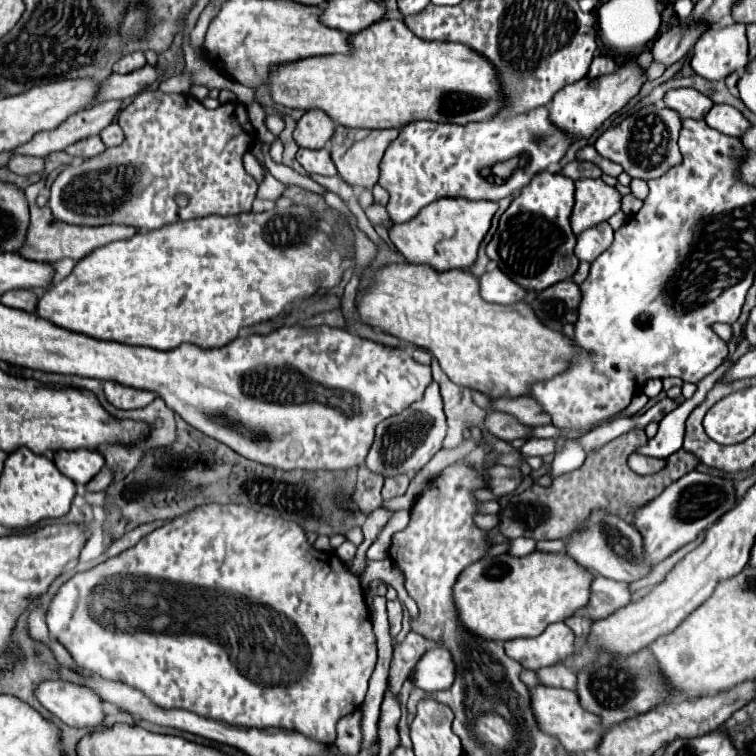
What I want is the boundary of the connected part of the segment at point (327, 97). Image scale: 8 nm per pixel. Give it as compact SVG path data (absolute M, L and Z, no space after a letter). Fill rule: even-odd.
M378 20L366 30L350 36L348 54L328 54L310 56L296 62L284 62L270 68L268 92L272 100L280 106L292 110L324 110L336 124L350 128L364 126L388 126L400 128L416 120L432 122L482 122L492 118L500 106L500 92L496 82L496 70L476 52L468 50L464 44L452 42L428 42L420 40L402 20Z

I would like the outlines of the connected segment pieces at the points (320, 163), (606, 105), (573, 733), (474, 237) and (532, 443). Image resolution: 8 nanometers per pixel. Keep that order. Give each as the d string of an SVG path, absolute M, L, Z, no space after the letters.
M300 148L296 160L302 164L302 168L308 174L322 174L322 176L336 176L338 174L338 170L330 158L328 148L322 148L322 150Z
M628 60L616 74L600 76L596 80L582 78L580 82L568 84L556 92L556 96L548 106L550 122L572 140L582 140L582 138L588 140L612 114L622 110L638 94L644 80L646 76L636 66L636 60Z
M536 686L536 688L528 688L530 692L530 708L532 714L536 718L538 728L544 734L550 734L554 738L558 738L558 742L568 750L568 752L584 752L584 750L594 750L596 744L600 742L604 730L600 728L600 720L582 710L578 704L578 698L572 690L564 690L564 688L554 688L554 686Z
M440 198L428 204L416 218L412 218L412 222L394 224L390 228L390 240L412 264L426 264L436 272L470 270L478 258L478 246L484 240L496 210L498 210L496 202Z
M530 438L524 442L524 446L520 448L522 456L524 458L530 458L530 456L548 456L554 452L554 440L552 438Z

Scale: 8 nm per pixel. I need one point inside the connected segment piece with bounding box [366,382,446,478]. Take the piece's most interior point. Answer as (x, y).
(404, 444)

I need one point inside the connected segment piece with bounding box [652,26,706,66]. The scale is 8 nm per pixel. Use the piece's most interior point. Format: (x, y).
(673, 45)

